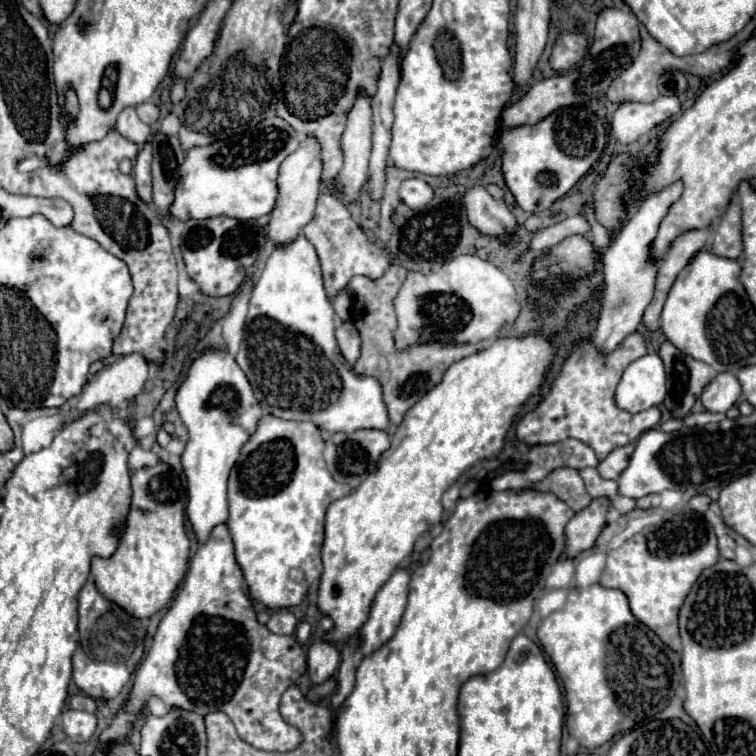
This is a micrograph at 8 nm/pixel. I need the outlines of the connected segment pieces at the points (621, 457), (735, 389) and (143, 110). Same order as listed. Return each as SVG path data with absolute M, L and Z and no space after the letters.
M633 443L613 449L613 451L597 465L599 475L601 475L603 479L617 479L617 477L623 473L623 469L627 467L627 461L629 461L633 449L635 449Z
M729 371L715 375L701 393L701 403L711 413L725 413L729 407L733 407L739 399L741 385L737 377Z
M145 101L145 103L137 105L137 115L139 115L139 119L143 123L149 125L149 123L153 123L153 121L157 121L161 117L161 109L157 105L153 105L151 101Z

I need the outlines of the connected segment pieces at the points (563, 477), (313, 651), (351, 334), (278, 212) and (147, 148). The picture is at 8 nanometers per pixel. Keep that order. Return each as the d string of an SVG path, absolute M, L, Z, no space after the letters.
M555 469L543 481L535 483L535 489L551 489L559 499L567 501L567 505L571 505L573 511L581 511L591 503L583 479L575 469Z
M321 639L313 641L309 647L309 657L307 657L307 673L313 685L321 685L327 679L331 679L341 663L341 653L335 645L329 645Z
M341 321L335 329L335 337L337 337L337 343L339 343L339 349L341 349L343 357L353 365L359 357L359 345L361 345L359 331L355 329L353 323Z
M305 137L297 151L293 151L279 169L279 179L277 179L277 187L279 187L279 197L275 203L275 209L271 211L271 221L269 221L269 237L273 239L275 245L283 245L287 241L293 241L303 225L313 217L315 211L315 201L319 195L319 187L321 187L321 171L323 171L323 159L321 159L321 145L317 141L317 137Z
M145 143L133 163L133 179L137 185L137 195L145 201L151 203L151 145Z

